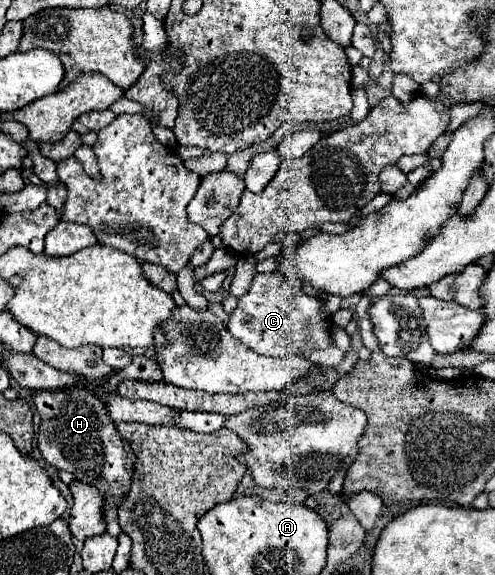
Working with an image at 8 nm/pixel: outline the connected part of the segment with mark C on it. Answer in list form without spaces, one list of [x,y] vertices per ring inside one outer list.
[[[277,271],[263,273],[257,275],[251,281],[249,291],[239,297],[227,329],[247,349],[267,357],[287,357],[291,353],[307,351],[307,347],[325,349],[331,345],[331,319],[321,313],[321,307],[317,307],[317,303],[321,303],[321,299],[305,295],[301,281],[283,281]]]

